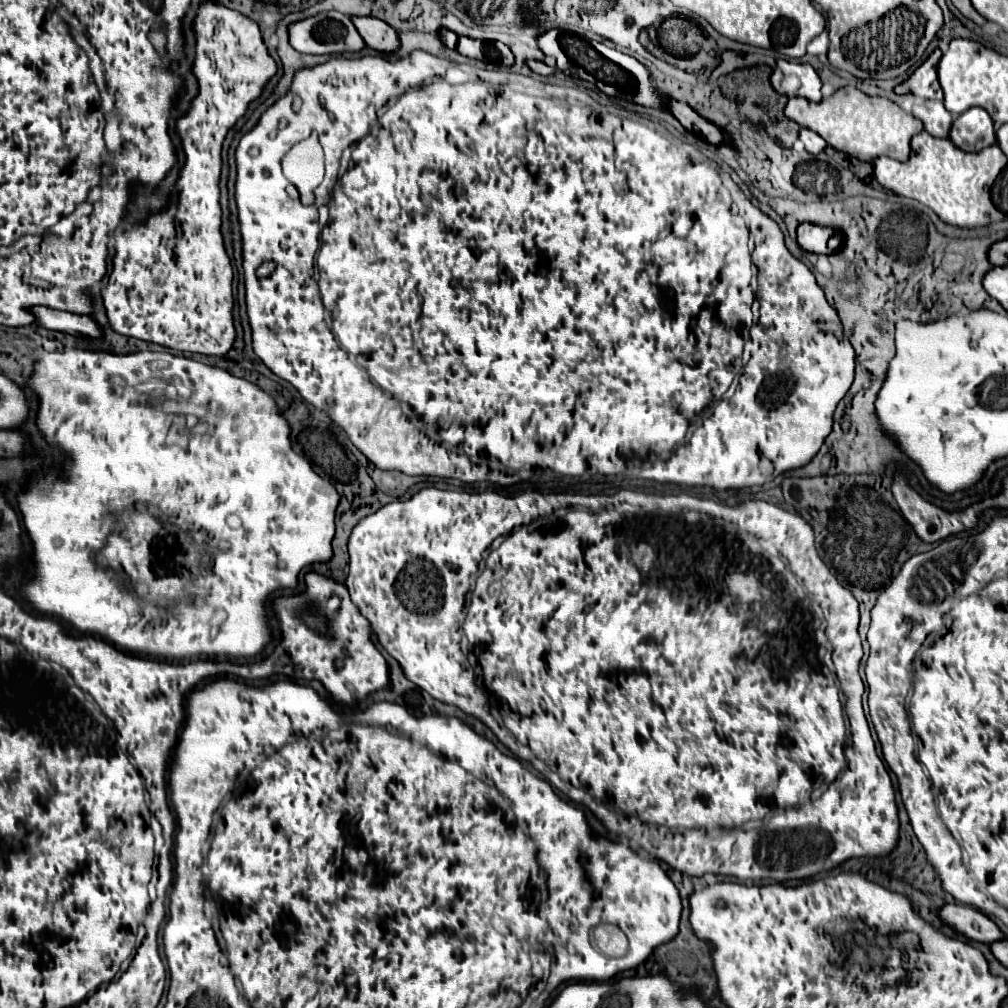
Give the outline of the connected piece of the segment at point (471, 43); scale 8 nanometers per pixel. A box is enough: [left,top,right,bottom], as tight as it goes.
[456,37,484,61]

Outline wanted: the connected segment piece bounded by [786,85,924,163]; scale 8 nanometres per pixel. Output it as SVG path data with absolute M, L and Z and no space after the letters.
M854 85L838 89L832 97L822 99L820 103L808 101L804 97L792 97L786 105L786 117L796 121L800 127L812 129L822 135L836 151L848 153L860 161L874 161L876 157L892 157L906 161L910 157L910 139L916 133L924 131L924 125L914 115L906 113L902 107L892 103L886 97L870 97Z

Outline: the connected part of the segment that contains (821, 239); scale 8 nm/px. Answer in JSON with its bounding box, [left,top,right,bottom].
[798,223,834,253]

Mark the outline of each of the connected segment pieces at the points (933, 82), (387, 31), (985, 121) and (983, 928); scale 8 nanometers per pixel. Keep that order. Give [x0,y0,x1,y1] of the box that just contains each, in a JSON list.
[[896,49,942,101],[354,17,400,53],[950,107,996,153],[938,903,1004,943]]

